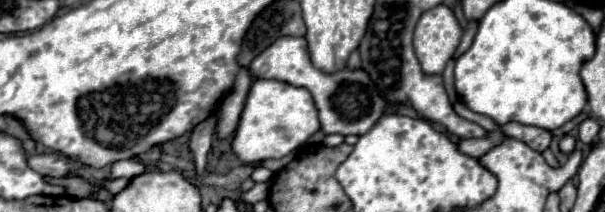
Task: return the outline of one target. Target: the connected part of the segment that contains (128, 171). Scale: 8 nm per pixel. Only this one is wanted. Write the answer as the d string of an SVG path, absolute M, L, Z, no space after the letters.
M120 161L112 165L112 177L126 177L132 179L136 175L140 175L144 171L142 163L134 163L134 161Z

